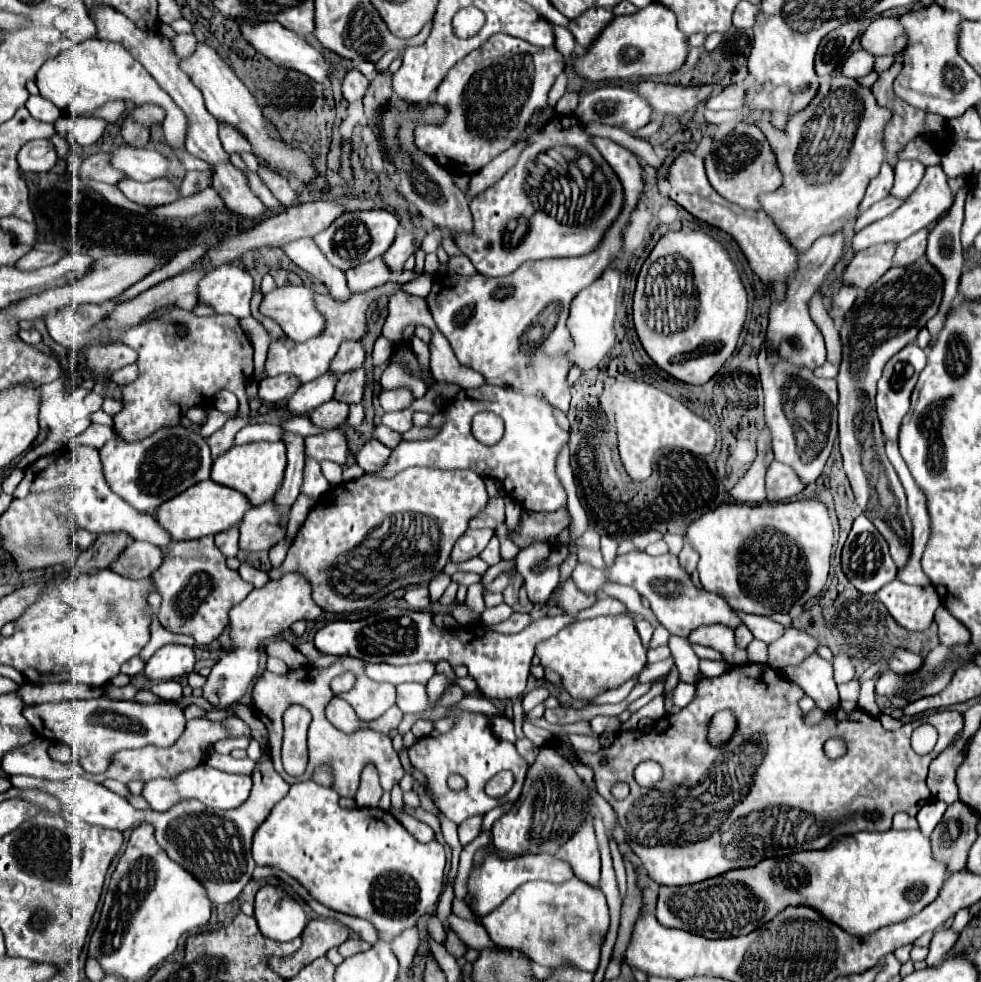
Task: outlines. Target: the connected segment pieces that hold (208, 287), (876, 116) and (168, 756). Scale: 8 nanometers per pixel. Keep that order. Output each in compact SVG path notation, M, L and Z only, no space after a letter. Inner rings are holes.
M222 265L208 273L204 281L200 281L200 303L214 309L220 315L248 317L250 315L250 297L254 291L254 281L248 271Z
M836 73L820 85L818 95L804 111L788 117L786 131L774 129L768 113L756 113L754 119L768 137L784 177L780 189L760 195L760 207L786 235L788 243L802 253L818 237L838 233L858 215L864 191L884 161L882 131L890 121L890 111L878 107L870 89ZM812 169L822 173L816 183L810 179Z
M230 715L222 721L208 721L208 719L190 719L186 723L186 729L184 733L180 735L180 739L176 741L176 745L170 745L166 749L162 747L156 747L156 745L148 745L148 747L140 747L140 749L132 749L132 751L122 751L116 755L112 767L98 775L102 779L118 779L122 783L128 783L128 781L134 781L134 779L158 779L158 777L164 777L164 779L176 779L182 771L188 771L188 769L194 769L198 765L202 765L208 757L208 747L214 745L218 739L226 739L226 737L250 737L250 727L236 715Z

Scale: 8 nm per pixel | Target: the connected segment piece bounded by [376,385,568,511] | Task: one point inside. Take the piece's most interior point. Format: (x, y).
(523, 460)

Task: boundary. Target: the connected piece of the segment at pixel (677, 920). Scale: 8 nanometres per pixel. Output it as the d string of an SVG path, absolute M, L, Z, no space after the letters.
M890 829L884 833L862 831L838 837L822 851L794 853L790 863L786 863L786 859L766 859L752 869L734 869L720 877L706 879L702 883L684 887L660 887L656 917L664 927L684 929L688 933L702 935L708 939L726 939L756 931L790 905L810 905L846 933L864 937L886 925L906 921L908 917L922 911L928 903L936 899L946 877L946 865L934 861L930 839L924 837L920 829Z

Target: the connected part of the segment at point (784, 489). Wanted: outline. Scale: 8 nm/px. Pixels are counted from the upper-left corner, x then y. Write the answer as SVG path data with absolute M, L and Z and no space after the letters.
M772 461L766 473L766 501L784 501L798 495L806 485L796 477L796 473L778 461Z

